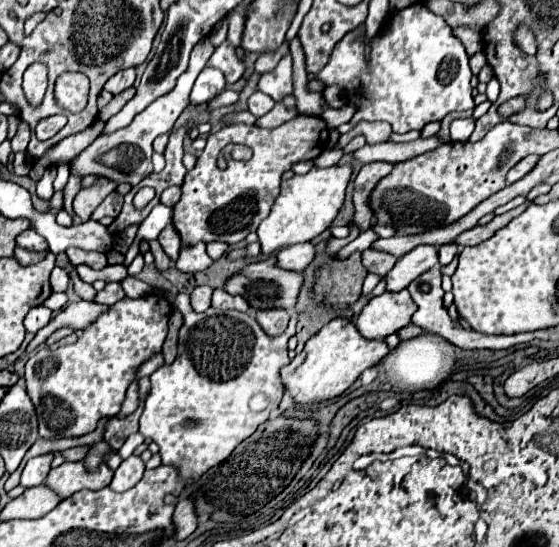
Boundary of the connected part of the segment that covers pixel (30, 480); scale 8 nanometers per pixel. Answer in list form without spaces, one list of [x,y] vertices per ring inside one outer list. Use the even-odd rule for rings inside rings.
[[[40,455],[40,457],[34,457],[26,463],[24,471],[22,471],[22,481],[20,485],[24,489],[28,487],[34,487],[34,485],[42,485],[48,471],[50,471],[50,463],[52,463],[54,455]]]

